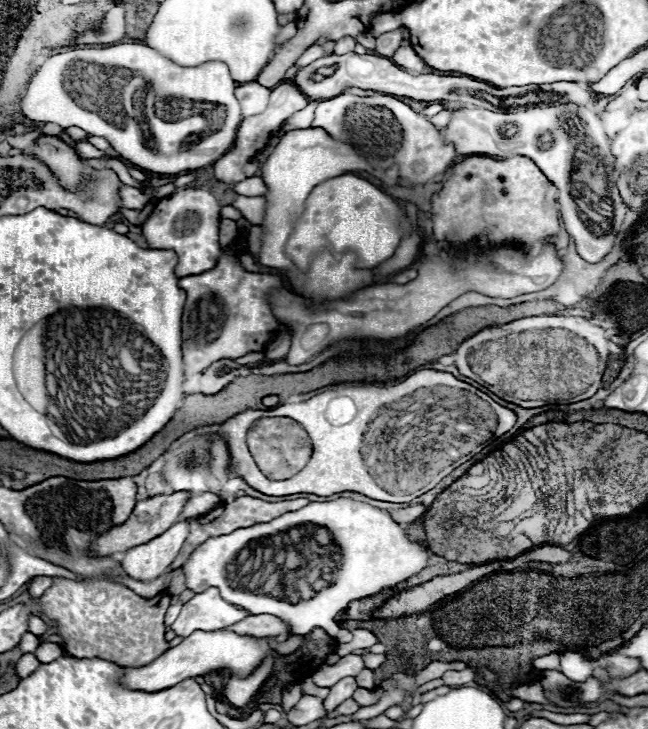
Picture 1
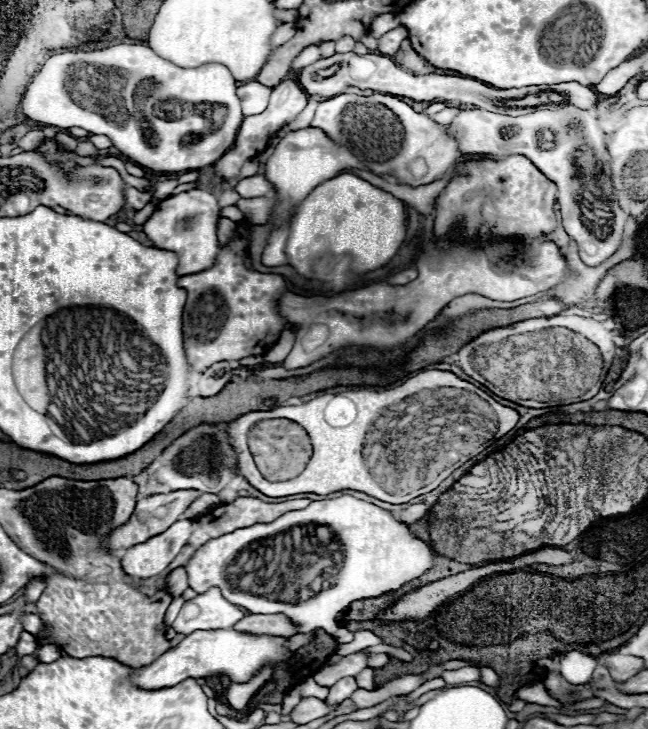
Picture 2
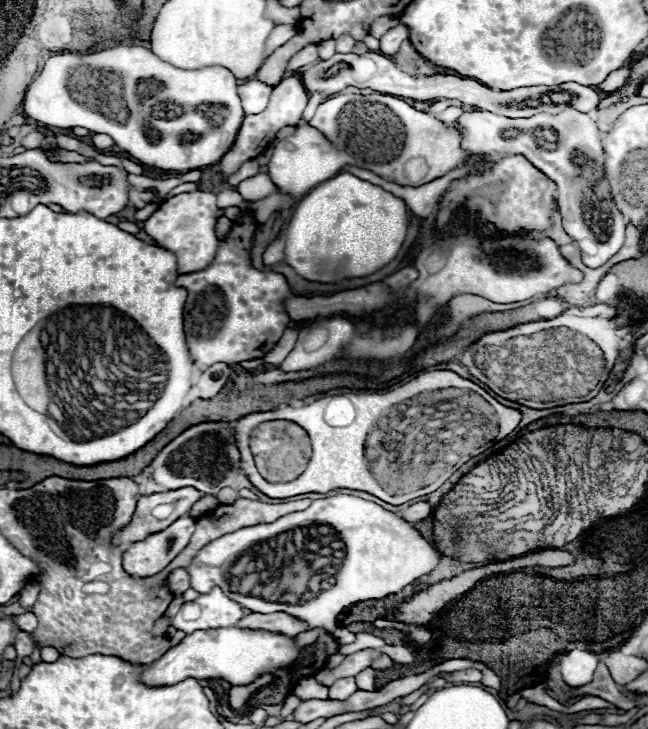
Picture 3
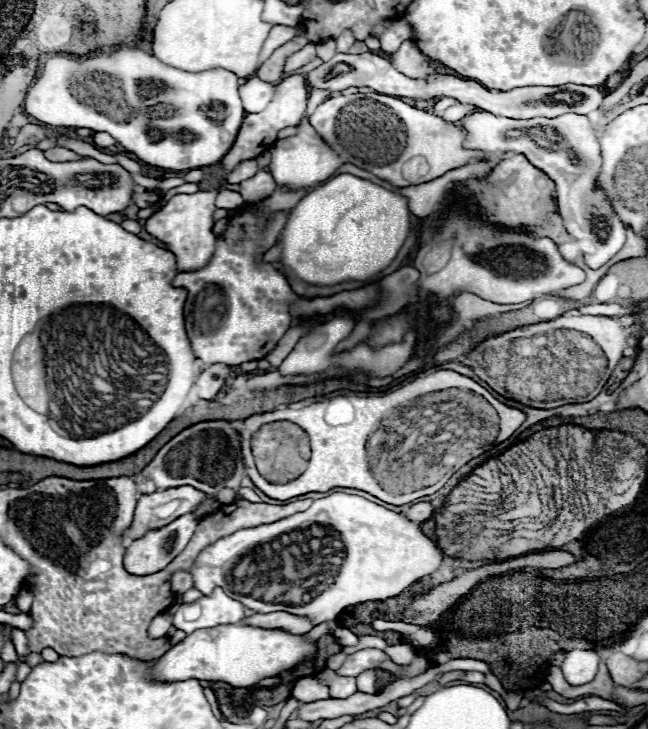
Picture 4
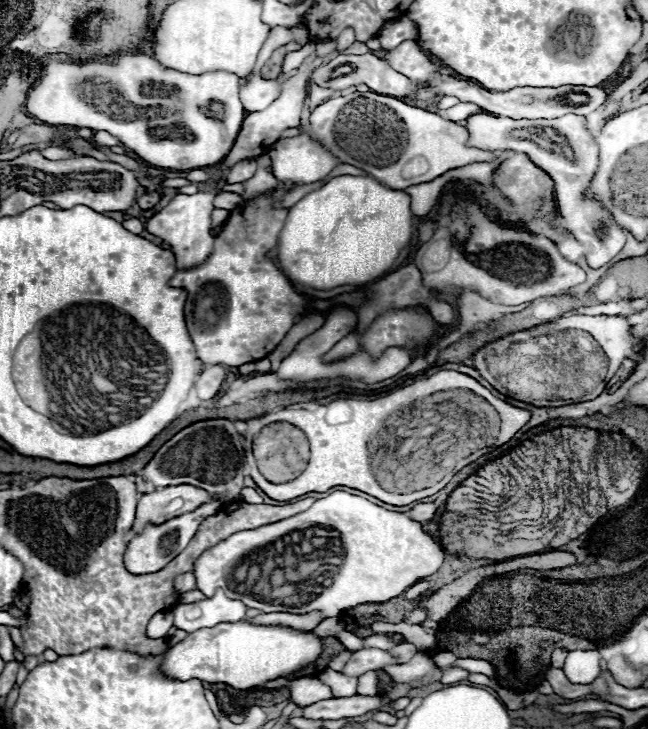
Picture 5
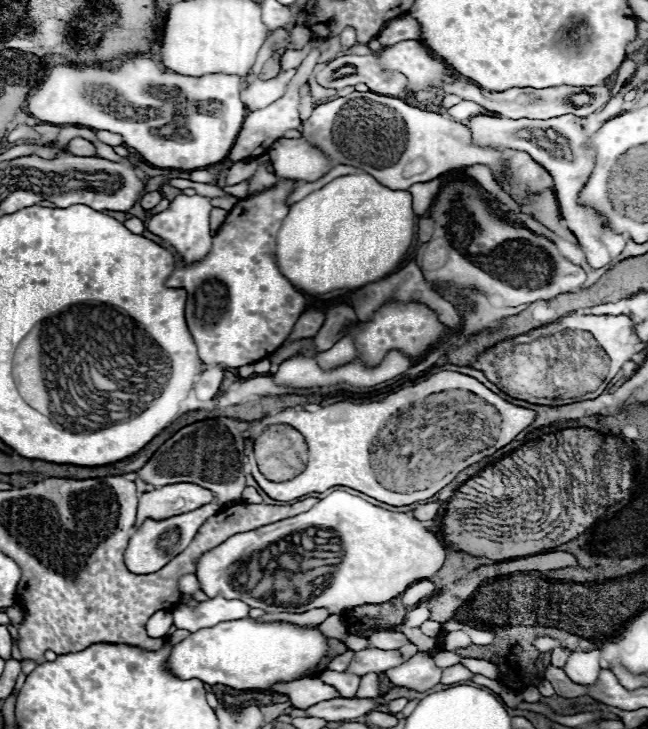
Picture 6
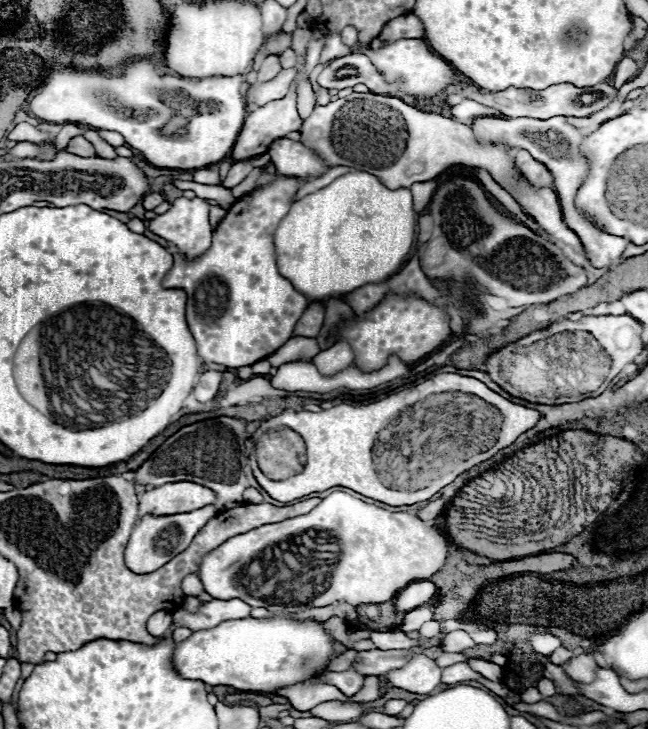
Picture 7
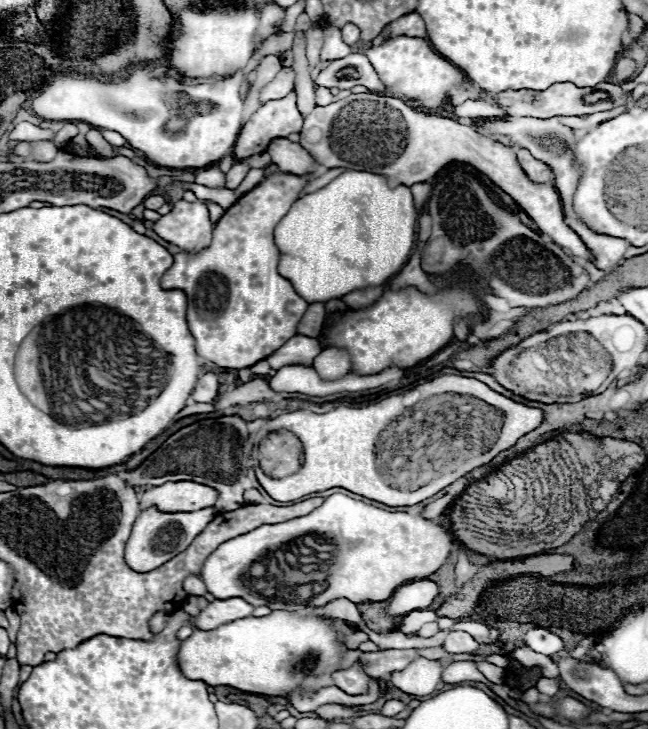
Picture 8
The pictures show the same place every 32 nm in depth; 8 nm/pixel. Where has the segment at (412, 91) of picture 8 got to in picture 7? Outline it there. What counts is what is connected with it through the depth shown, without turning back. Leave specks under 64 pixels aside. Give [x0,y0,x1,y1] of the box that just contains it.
[368,40,458,100]

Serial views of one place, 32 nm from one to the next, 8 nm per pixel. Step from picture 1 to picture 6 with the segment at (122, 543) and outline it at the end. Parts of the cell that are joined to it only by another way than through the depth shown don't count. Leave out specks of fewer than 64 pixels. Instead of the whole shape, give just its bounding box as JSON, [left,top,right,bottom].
[134,484,214,528]

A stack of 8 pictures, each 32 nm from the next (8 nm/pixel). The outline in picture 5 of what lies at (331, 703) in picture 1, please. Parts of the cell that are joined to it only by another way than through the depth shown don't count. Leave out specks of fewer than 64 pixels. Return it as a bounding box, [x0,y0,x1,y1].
[320,668,358,698]

